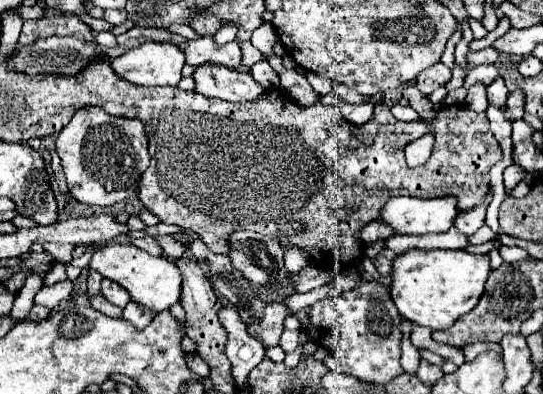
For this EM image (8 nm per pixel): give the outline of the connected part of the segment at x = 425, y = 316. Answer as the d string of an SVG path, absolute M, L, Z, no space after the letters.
M409 250L393 262L391 298L403 318L431 330L445 330L477 306L489 272L487 254L469 254L465 250Z

